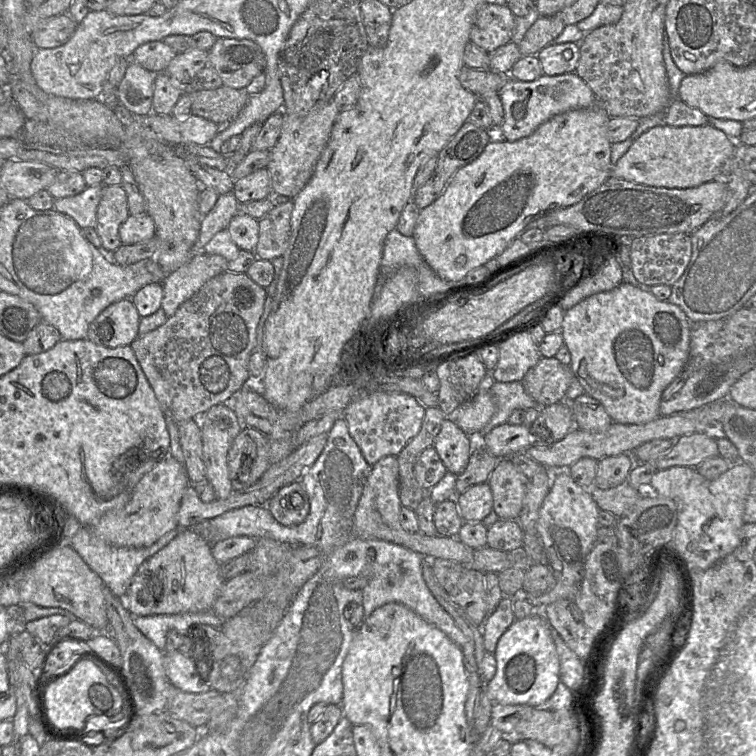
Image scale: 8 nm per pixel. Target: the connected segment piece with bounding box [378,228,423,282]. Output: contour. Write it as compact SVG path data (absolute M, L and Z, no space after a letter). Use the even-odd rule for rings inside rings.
M394 228L388 233L384 242L378 282L403 266L416 269L421 265L421 261L423 258L412 236L406 237Z

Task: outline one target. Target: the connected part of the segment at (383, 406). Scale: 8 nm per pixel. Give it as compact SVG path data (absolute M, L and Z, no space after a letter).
M371 391L351 402L343 411L349 433L370 465L383 457L398 456L421 429L426 407L406 393Z

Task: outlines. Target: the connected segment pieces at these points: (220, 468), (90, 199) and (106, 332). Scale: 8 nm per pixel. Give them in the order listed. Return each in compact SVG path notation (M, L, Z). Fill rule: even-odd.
M228 403L212 406L197 419L202 436L203 456L206 467L206 478L212 484L216 498L225 499L233 491L230 480L227 456L228 451L242 429L242 423Z
M103 184L86 187L78 195L55 199L53 209L71 217L79 228L95 228Z
M130 298L104 309L89 325L87 340L107 348L129 346L139 335L140 315Z

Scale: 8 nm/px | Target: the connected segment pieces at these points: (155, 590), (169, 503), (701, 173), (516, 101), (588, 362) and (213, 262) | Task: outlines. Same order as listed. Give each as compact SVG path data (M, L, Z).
M190 529L180 531L167 546L139 566L125 595L119 598L123 599L125 607L133 616L196 613L212 610L225 580L220 573L221 565L212 555L211 546L200 535Z
M168 456L142 477L130 501L122 509L104 514L91 530L100 539L114 547L149 547L166 533L178 528L177 514L181 499L190 484L185 466Z
M661 124L633 141L627 152L612 166L611 176L654 187L693 188L714 179L723 179L723 166L733 156L737 141L711 124L681 127Z
M576 73L548 76L542 74L534 81L508 78L498 91L504 110L504 121L500 127L501 138L517 141L531 135L542 123L555 115L590 108L598 102L591 88Z
M622 282L612 290L591 295L565 311L560 332L563 337L563 343L571 355L569 366L576 379L584 388L585 394L597 399L604 406L614 423L646 424L660 416L659 405L663 391L682 372L687 363L691 329L692 323L679 306L668 301L659 301L651 292Z
M195 253L189 262L168 274L162 283L161 308L167 318L173 316L185 301L196 294L211 278L228 271L228 261L215 254Z

